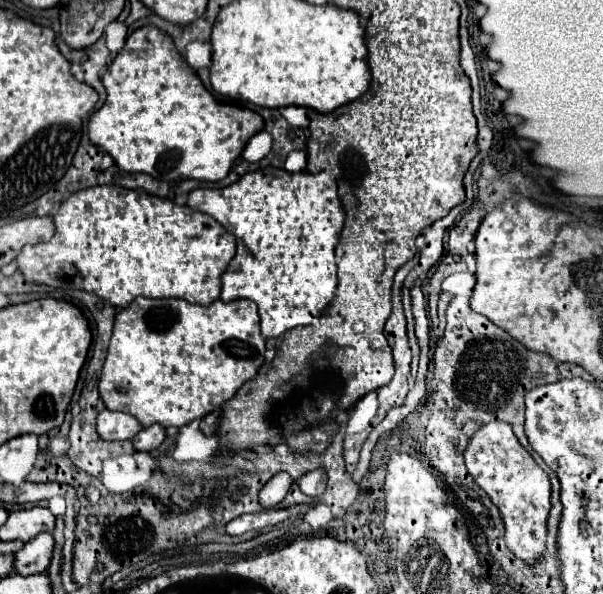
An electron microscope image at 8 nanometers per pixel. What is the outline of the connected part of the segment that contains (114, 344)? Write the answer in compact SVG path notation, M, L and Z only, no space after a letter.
M135 298L135 302L131 302L129 308L123 308L115 318L107 358L99 378L99 394L107 410L133 414L143 428L151 424L179 428L211 414L231 400L245 382L257 376L265 360L263 354L265 340L259 332L257 306L251 300L215 300L211 306L199 306L181 298Z

